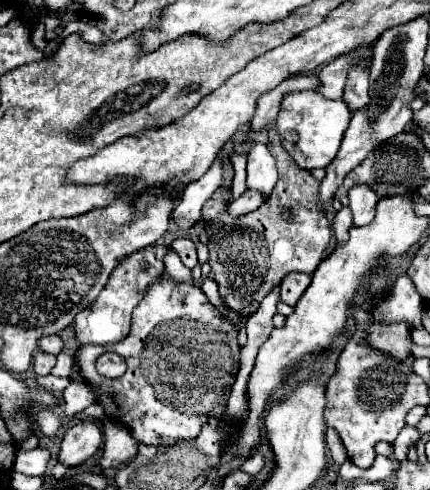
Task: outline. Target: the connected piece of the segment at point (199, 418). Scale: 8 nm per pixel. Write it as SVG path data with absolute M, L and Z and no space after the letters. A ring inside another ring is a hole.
M166 275L158 277L158 283L150 287L146 299L138 303L132 315L130 335L114 345L98 345L98 347L80 347L78 349L80 373L88 383L94 383L98 389L96 401L106 409L108 415L120 419L132 433L132 437L146 445L172 445L180 439L196 439L202 425L210 421L210 417L218 419L230 395L230 389L240 359L240 345L236 339L236 325L226 321L222 313L208 301L200 287L178 283L168 279ZM108 351L116 351L124 357L128 369L118 379L108 379L96 371L96 359Z

